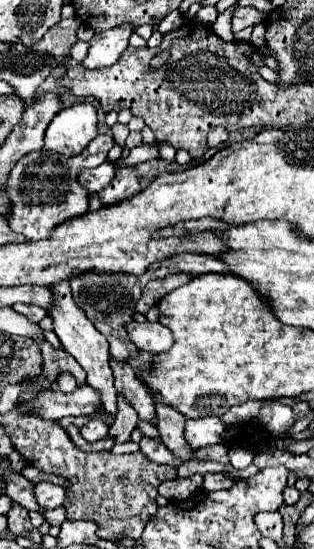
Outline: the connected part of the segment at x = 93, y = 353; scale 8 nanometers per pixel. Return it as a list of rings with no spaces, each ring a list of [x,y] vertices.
[[[59,281],[55,285],[49,287],[51,295],[53,295],[53,303],[49,307],[49,317],[53,319],[55,325],[55,335],[59,337],[63,349],[75,357],[75,361],[85,369],[87,373],[87,383],[97,389],[101,393],[103,405],[106,412],[112,416],[117,414],[117,391],[113,387],[113,371],[109,367],[109,349],[107,349],[107,339],[95,329],[95,325],[87,319],[87,315],[83,313],[83,309],[77,307],[77,303],[71,297],[71,289],[69,289],[69,281]]]

